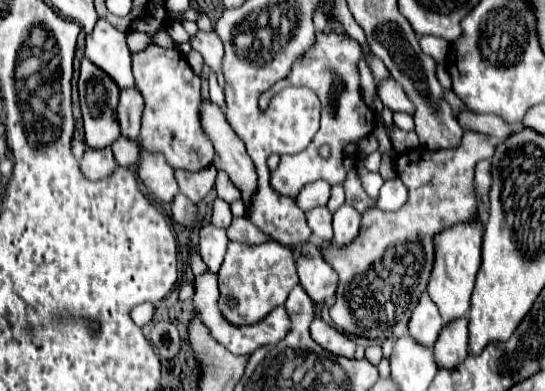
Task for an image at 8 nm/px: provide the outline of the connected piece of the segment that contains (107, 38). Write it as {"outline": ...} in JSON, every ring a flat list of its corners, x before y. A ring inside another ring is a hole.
{"outline":[[99,18,93,32,85,38,85,56,101,66,119,88,135,86,131,74,131,52,127,48,127,34,111,26,105,18]]}

